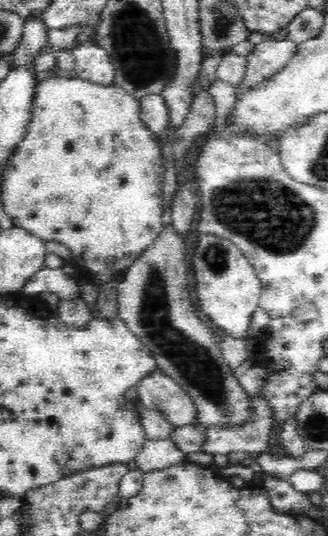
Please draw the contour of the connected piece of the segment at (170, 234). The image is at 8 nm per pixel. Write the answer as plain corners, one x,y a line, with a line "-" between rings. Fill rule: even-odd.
174,225
161,227
153,243
138,257
132,267
125,271
124,280
118,286
118,316
131,332
150,349
158,369
183,387
198,409
198,423
201,425
241,425
253,413
254,398
251,397
234,376
220,353
220,344
213,340
211,329
199,319
193,301
187,290
185,267
185,244
183,236

